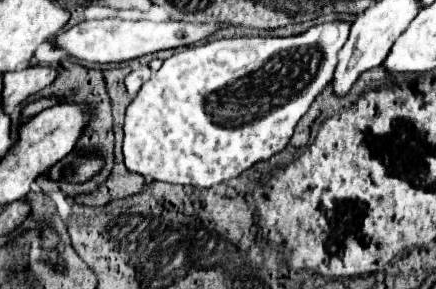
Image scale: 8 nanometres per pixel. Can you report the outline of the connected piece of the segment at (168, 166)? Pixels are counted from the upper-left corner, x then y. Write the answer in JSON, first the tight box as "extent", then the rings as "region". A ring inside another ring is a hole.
{"extent":[123,22,351,188],"region":[[[327,22],[299,36],[221,38],[173,54],[127,106],[123,124],[127,170],[159,182],[211,188],[279,154],[289,144],[301,116],[333,80],[337,52],[345,44],[349,28],[351,24],[347,22]]]}

